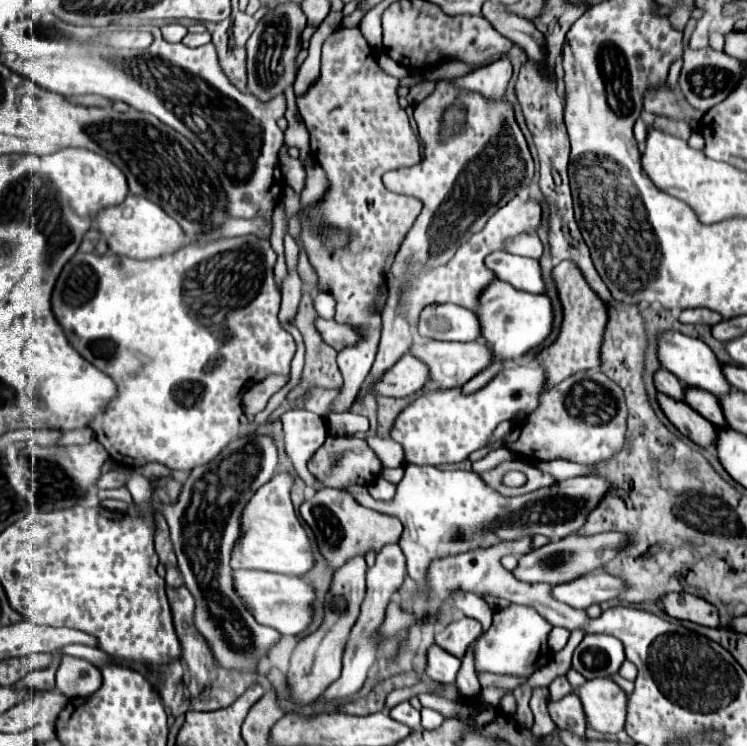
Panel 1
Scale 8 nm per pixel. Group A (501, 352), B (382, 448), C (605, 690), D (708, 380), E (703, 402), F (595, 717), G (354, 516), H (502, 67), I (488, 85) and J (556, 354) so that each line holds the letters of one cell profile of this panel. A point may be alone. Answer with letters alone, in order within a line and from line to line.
A
B
C F
D
E
G
H I
J

